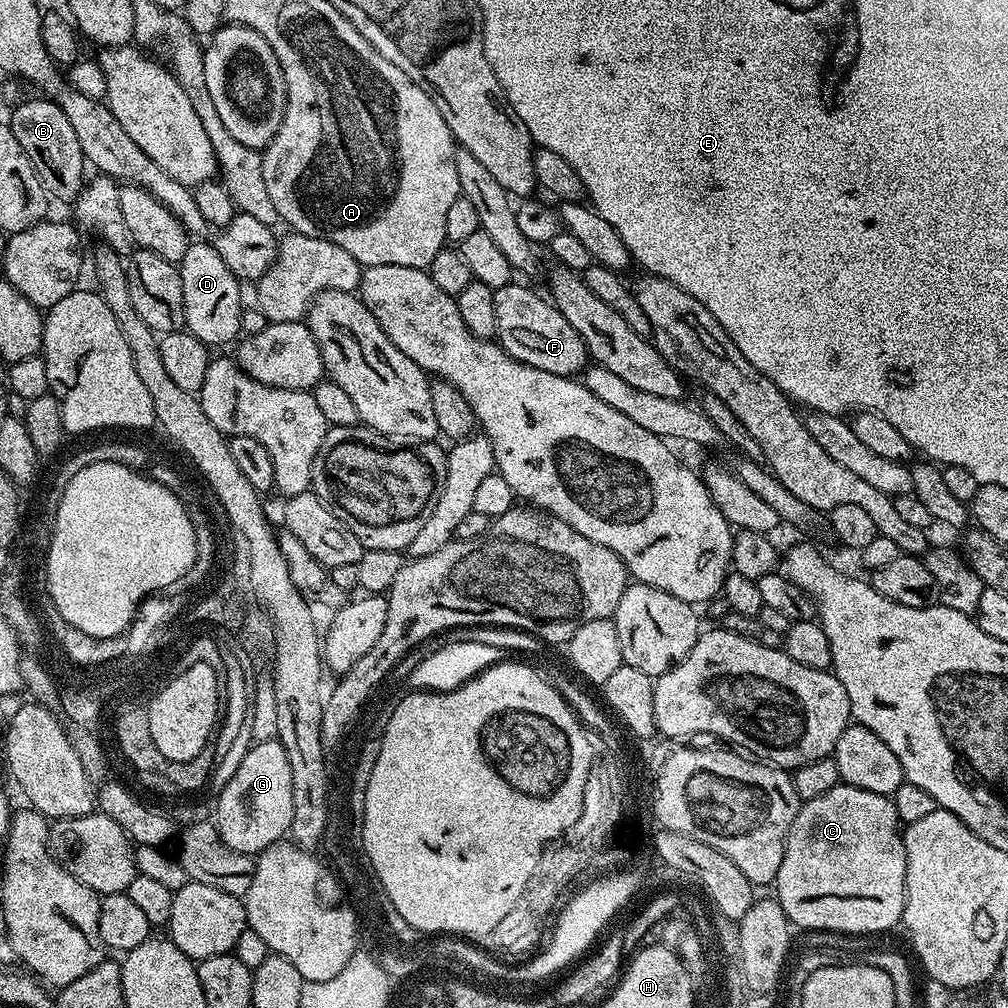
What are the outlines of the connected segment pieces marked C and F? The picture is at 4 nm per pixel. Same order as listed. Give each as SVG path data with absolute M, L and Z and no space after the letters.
M843 782L834 786L834 790L826 790L822 798L814 798L801 803L800 812L794 818L794 822L788 831L788 839L784 842L782 854L782 866L778 866L778 874L774 881L775 899L780 901L782 910L788 915L797 929L813 930L820 929L826 932L841 934L873 934L872 932L884 932L901 923L904 918L904 887L906 886L906 850L902 825L898 814L894 810L891 799L882 794L870 794L870 790L858 790L854 786Z
M513 282L494 291L495 339L505 352L523 364L550 374L576 378L583 373L590 357L584 339L562 318L551 299L539 296L532 288Z

